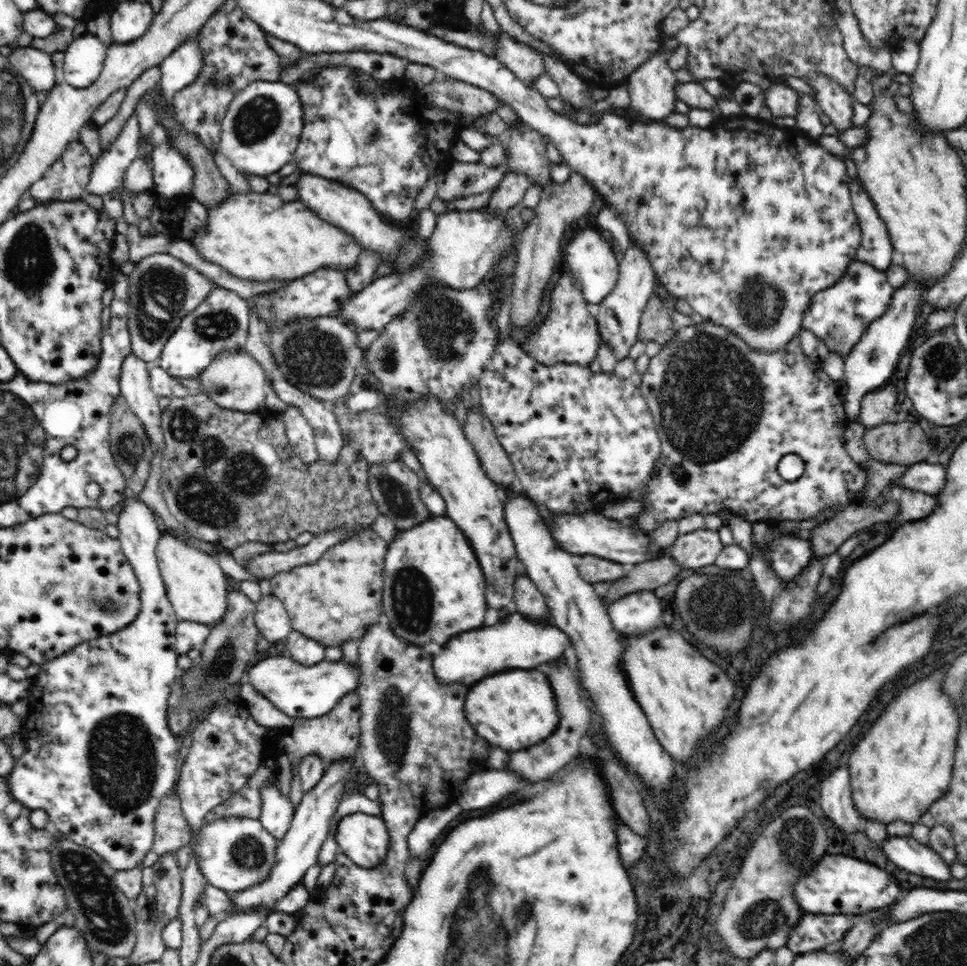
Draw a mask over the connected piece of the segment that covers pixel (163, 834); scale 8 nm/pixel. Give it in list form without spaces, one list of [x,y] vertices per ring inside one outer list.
[[[176,794],[165,796],[161,800],[155,816],[154,832],[151,850],[141,860],[142,868],[153,865],[166,853],[176,854],[180,847],[191,842],[191,830]]]

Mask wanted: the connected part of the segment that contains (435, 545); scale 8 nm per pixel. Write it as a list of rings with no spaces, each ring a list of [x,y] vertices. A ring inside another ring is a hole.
[[[447,514],[431,515],[413,527],[410,530],[398,531],[385,552],[381,608],[385,623],[404,644],[433,649],[445,645],[460,632],[468,632],[484,624],[484,594],[487,584],[468,538]]]

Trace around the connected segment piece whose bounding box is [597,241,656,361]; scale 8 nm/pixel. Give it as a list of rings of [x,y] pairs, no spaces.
[[[631,241],[619,260],[619,269],[616,286],[612,292],[599,304],[597,323],[601,342],[616,355],[620,361],[629,356],[630,348],[638,340],[639,324],[642,311],[646,308],[648,299],[654,294],[656,273],[646,251]]]

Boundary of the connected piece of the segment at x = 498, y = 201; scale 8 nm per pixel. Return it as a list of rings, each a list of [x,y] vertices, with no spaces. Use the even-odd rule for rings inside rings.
[[[508,171],[494,190],[489,204],[482,209],[488,210],[488,215],[504,215],[510,207],[523,200],[529,185],[526,173]]]

